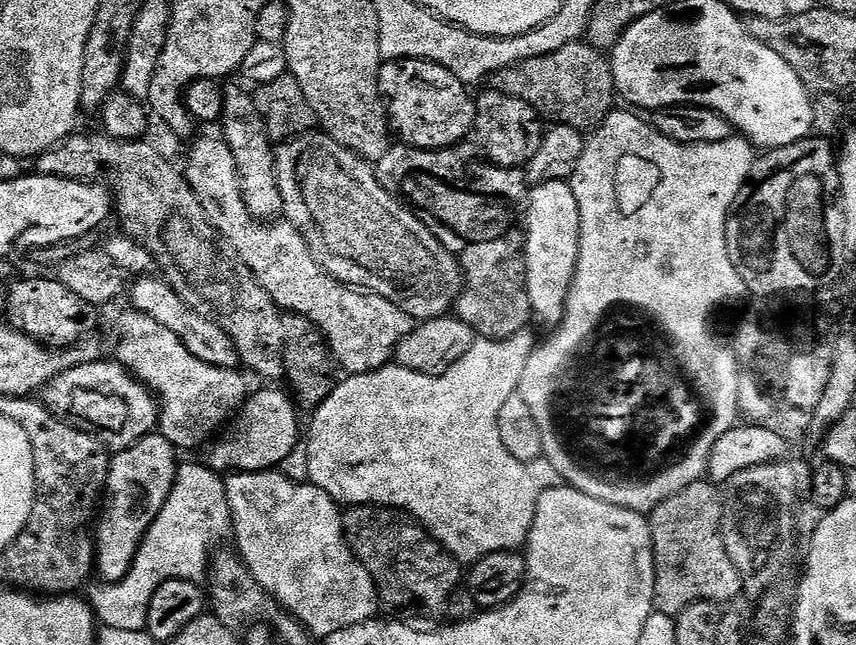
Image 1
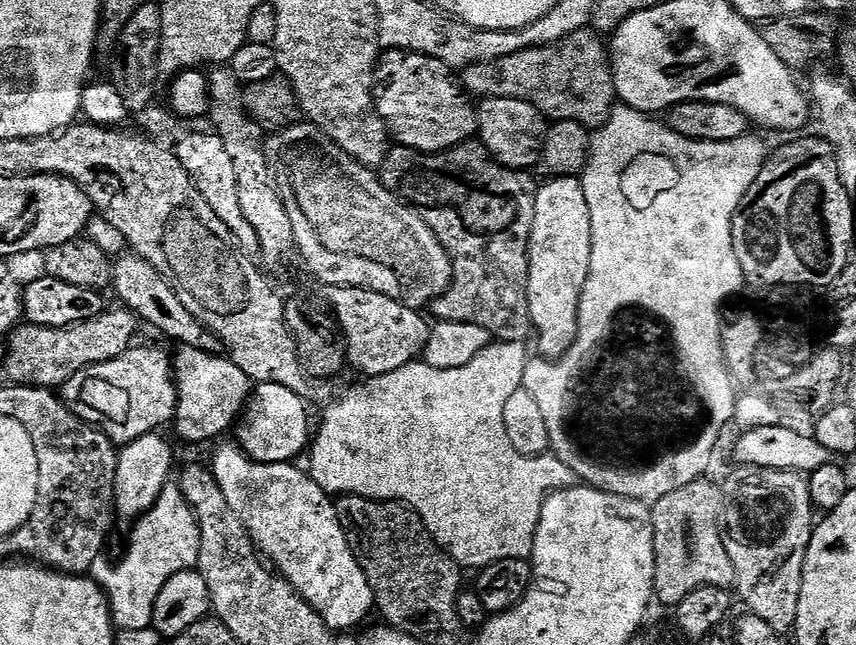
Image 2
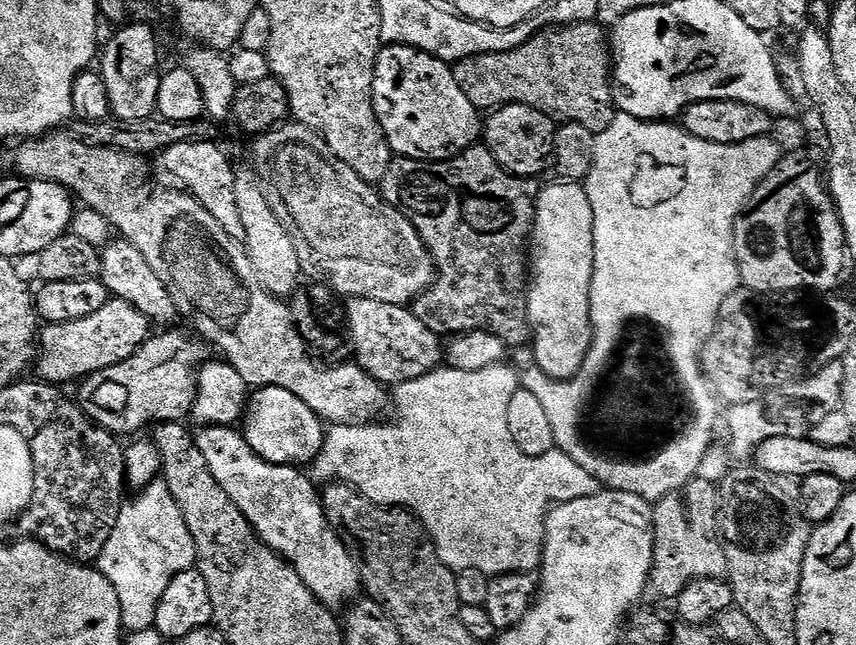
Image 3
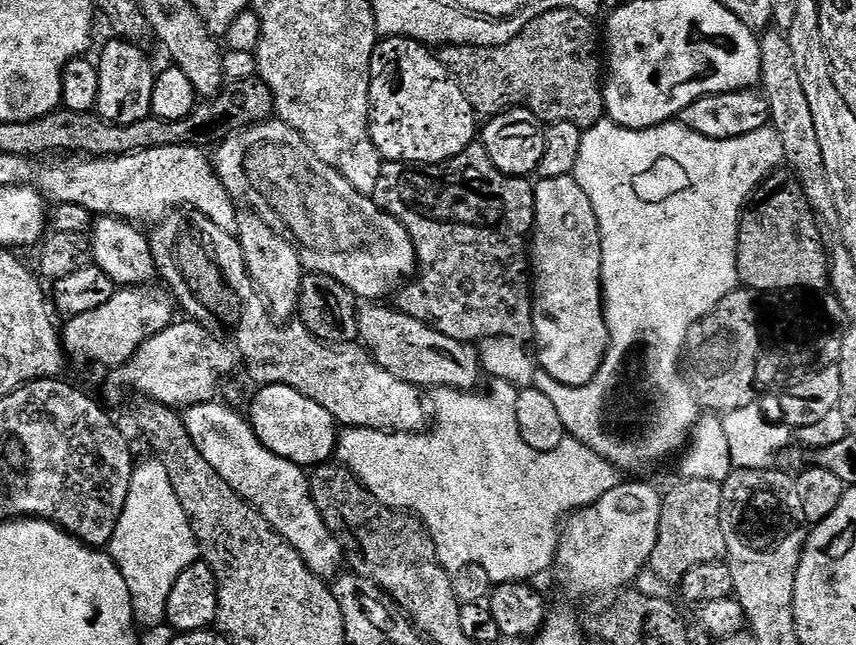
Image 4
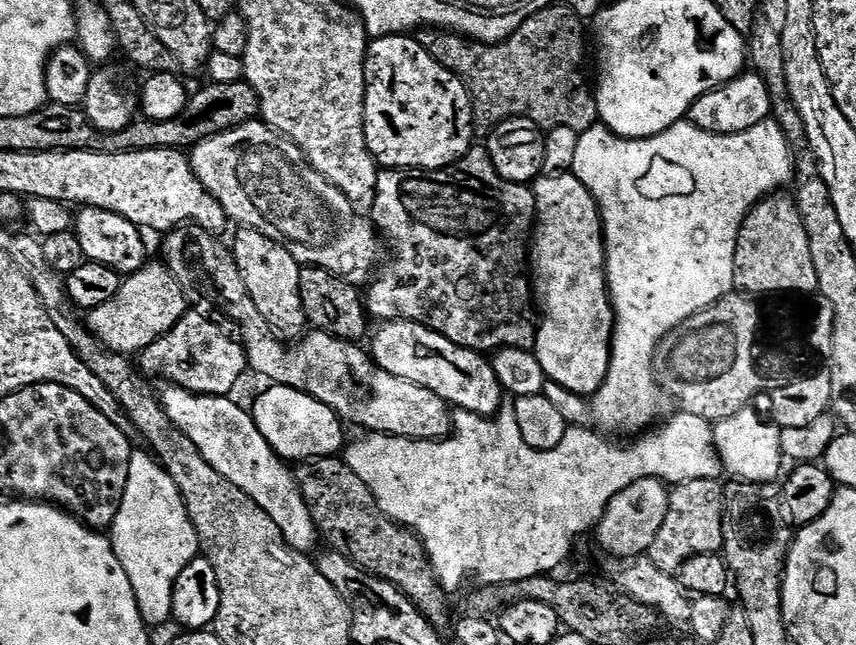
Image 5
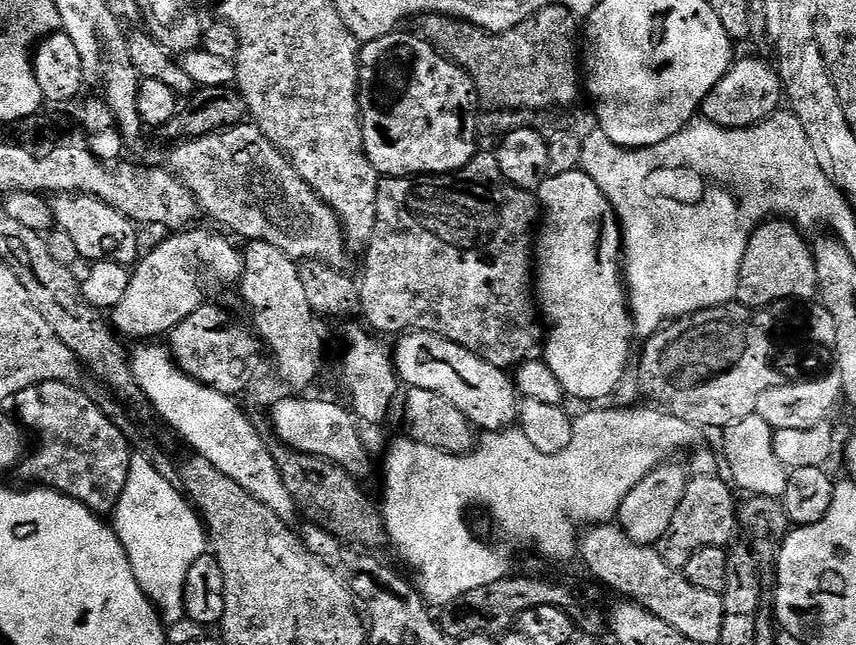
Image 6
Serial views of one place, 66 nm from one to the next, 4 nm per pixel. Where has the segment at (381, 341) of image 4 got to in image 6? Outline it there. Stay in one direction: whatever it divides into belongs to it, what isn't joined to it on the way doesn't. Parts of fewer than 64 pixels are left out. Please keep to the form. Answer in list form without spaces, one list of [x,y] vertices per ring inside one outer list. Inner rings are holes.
[[[409,331],[397,340],[400,341],[394,344],[396,374],[408,388],[434,390],[434,394],[442,394],[442,398],[454,402],[454,406],[458,406],[458,410],[466,414],[469,424],[484,432],[502,432],[516,424],[518,393],[513,377],[505,369],[495,368],[493,364],[478,358],[470,350],[429,332]]]

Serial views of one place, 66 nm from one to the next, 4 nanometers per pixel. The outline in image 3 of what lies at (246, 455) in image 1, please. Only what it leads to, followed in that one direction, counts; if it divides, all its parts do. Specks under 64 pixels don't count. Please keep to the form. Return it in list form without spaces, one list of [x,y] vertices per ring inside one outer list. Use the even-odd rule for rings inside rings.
[[[258,388],[251,393],[242,417],[242,431],[244,440],[258,458],[271,464],[308,466],[322,450],[326,424],[302,398],[294,398],[290,390]]]

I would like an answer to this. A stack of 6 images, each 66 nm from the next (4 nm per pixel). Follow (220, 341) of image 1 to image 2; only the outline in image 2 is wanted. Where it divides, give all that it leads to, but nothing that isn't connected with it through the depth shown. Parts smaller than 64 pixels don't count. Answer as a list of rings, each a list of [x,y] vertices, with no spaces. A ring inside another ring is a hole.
[[[135,254],[121,255],[113,264],[116,265],[112,268],[112,288],[116,291],[117,298],[124,303],[121,305],[127,311],[143,323],[145,320],[150,327],[157,328],[162,335],[177,340],[175,342],[177,345],[200,348],[203,352],[215,353],[217,351],[216,337],[193,318],[190,310],[186,310],[186,306],[182,306],[182,302],[178,302],[172,287],[161,278],[158,270],[154,270],[152,264],[147,264]]]

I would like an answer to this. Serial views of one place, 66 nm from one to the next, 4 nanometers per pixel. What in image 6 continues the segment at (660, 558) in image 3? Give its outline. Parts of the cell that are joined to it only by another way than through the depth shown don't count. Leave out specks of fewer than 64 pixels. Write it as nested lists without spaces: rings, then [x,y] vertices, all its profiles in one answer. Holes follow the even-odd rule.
[[[693,475],[689,479],[682,502],[678,502],[678,510],[674,510],[674,519],[664,537],[658,541],[660,556],[671,568],[683,569],[694,550],[706,546],[724,548],[733,543],[732,535],[738,532],[738,500],[732,497],[733,485],[720,479],[719,475]]]

